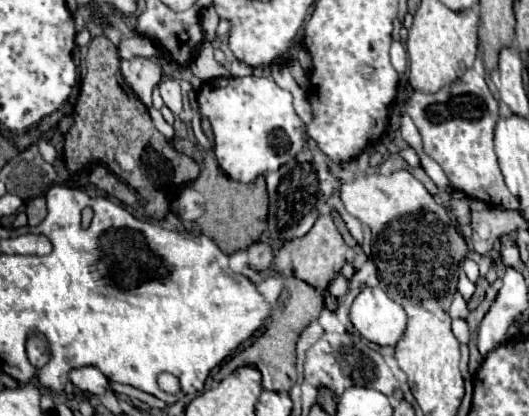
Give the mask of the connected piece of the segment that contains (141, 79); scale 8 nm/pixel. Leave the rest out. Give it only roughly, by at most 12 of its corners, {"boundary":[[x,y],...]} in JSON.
{"boundary":[[121,60],[121,74],[151,108],[151,92],[161,80],[155,60]]}

